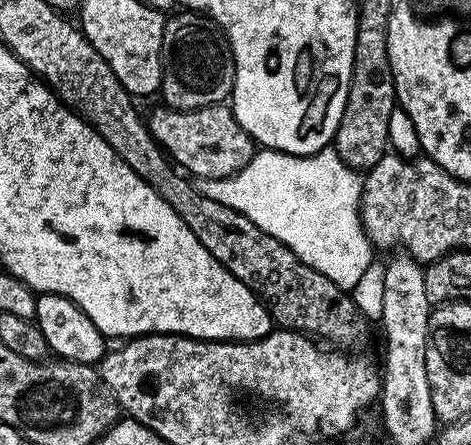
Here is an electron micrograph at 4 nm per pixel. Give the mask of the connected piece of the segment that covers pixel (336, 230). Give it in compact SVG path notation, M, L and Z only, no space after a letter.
M332 147L306 157L262 148L235 175L202 180L199 188L215 203L247 215L255 227L279 239L298 259L327 275L338 287L353 291L375 254L375 246L361 226L362 184L358 170L347 167Z

